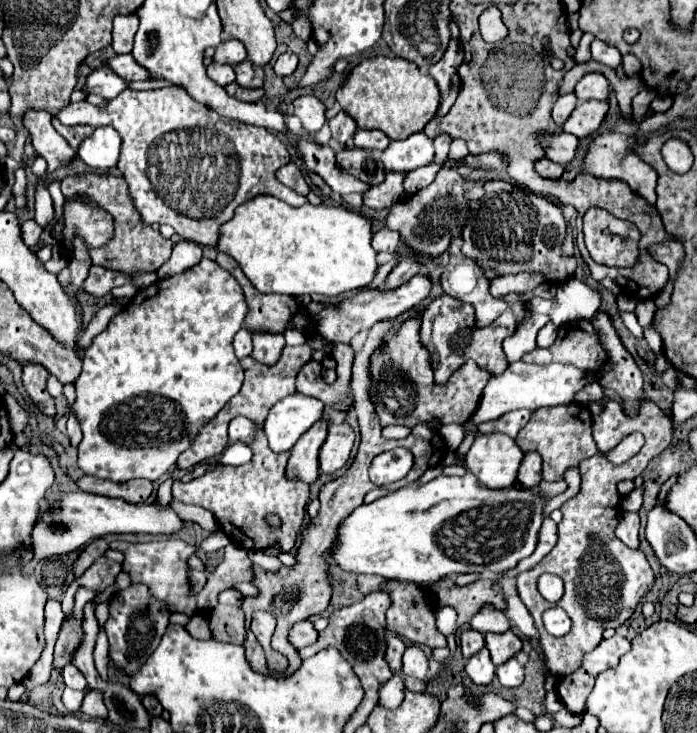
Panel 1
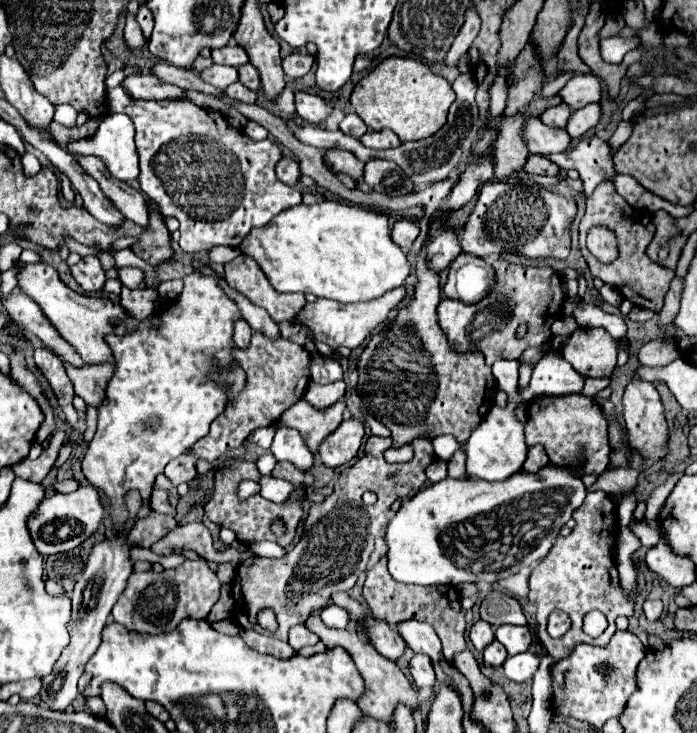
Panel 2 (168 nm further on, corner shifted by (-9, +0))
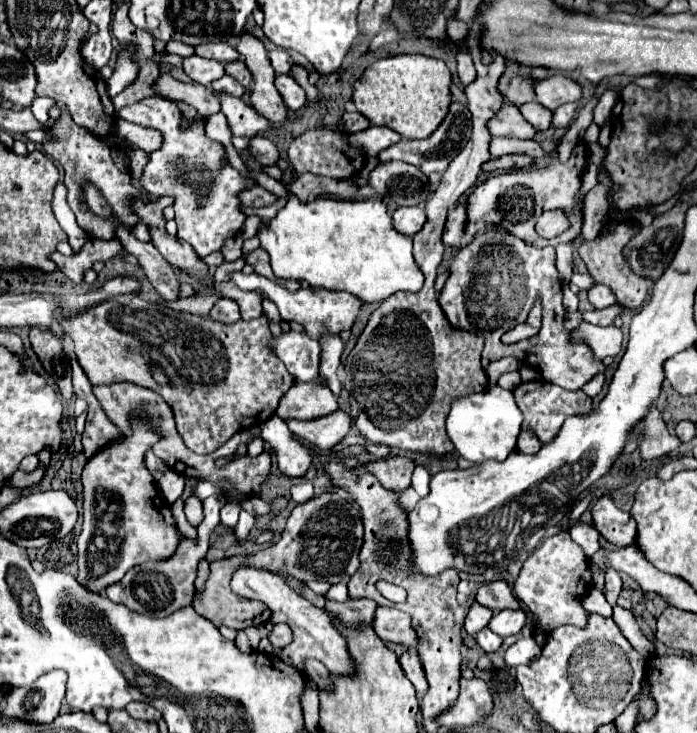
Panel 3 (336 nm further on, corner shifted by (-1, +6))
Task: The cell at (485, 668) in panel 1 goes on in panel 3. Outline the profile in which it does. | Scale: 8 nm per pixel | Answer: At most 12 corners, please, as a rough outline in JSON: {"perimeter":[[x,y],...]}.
{"perimeter":[[483,628],[475,638],[483,652],[497,652],[503,640]]}

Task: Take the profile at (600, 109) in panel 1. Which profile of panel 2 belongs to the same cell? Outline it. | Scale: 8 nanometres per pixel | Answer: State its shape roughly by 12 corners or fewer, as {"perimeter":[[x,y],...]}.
{"perimeter":[[599,104],[571,114],[565,130],[579,138],[601,118]]}

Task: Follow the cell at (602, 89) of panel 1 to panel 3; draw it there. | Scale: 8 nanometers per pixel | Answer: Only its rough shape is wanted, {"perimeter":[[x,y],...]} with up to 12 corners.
{"perimeter":[[553,74],[535,84],[537,102],[557,110],[581,100],[583,88]]}

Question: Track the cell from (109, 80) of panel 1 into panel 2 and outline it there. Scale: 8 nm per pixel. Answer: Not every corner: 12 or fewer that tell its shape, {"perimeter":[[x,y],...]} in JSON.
{"perimeter":[[149,74],[121,86],[137,100],[189,100],[181,88]]}

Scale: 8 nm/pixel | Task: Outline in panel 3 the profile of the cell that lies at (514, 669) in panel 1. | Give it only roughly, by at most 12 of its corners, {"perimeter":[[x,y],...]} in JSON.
{"perimeter":[[519,638],[505,650],[505,664],[515,668],[541,656],[533,638]]}

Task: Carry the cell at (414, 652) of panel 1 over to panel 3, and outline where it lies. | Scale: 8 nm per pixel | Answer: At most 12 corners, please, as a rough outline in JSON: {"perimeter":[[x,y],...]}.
{"perimeter":[[407,650],[399,664],[417,692],[427,690],[425,672],[415,650]]}

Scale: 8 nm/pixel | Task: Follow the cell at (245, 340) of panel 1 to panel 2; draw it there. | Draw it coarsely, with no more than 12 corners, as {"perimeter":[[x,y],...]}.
{"perimeter":[[243,318],[235,320],[233,340],[239,348],[249,346],[251,326]]}

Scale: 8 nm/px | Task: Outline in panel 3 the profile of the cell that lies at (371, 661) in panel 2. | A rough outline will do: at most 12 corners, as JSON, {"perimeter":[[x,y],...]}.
{"perimeter":[[239,568],[235,594],[257,598],[287,622],[283,662],[303,672],[317,658],[335,676],[359,666],[329,612],[281,576]]}

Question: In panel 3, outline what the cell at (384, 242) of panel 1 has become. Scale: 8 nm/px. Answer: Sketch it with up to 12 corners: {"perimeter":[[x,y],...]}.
{"perimeter":[[397,208],[393,226],[405,236],[425,224],[423,208]]}

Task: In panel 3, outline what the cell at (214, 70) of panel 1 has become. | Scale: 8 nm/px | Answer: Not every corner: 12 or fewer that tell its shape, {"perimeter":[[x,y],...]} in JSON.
{"perimeter":[[201,56],[183,60],[183,68],[197,84],[209,86],[225,74],[217,60]]}

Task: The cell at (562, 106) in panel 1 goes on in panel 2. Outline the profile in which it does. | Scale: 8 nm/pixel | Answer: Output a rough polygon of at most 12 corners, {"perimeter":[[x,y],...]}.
{"perimeter":[[549,106],[541,114],[541,122],[551,128],[565,128],[569,106]]}

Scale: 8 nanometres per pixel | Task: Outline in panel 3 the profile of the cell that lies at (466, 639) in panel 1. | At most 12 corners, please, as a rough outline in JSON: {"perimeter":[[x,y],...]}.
{"perimeter":[[475,602],[465,618],[467,634],[475,636],[493,612]]}

